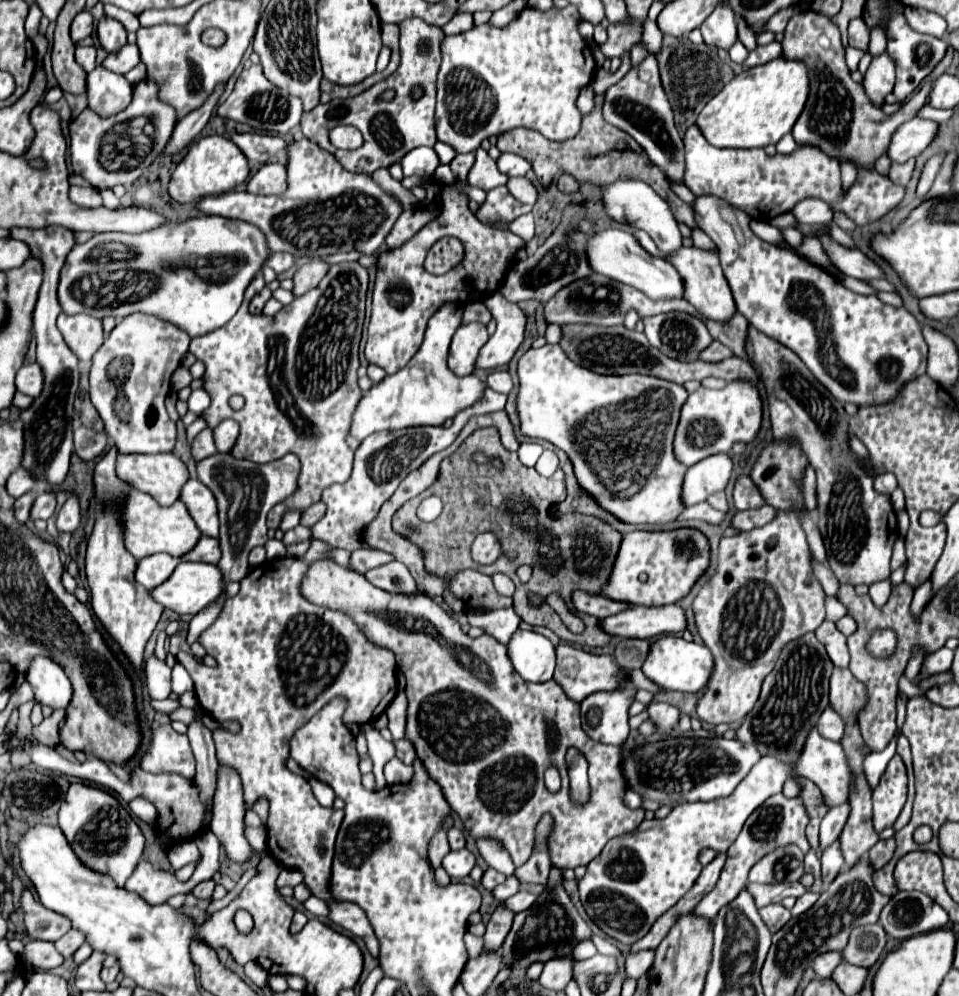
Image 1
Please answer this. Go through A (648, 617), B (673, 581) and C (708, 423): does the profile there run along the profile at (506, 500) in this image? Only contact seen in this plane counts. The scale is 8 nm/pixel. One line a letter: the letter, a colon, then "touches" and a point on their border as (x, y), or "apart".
A: touches (603, 630)
B: touches (612, 566)
C: apart

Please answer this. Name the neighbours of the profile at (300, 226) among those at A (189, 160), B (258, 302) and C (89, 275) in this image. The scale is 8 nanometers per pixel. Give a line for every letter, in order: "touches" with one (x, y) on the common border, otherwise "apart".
A: touches (210, 195)
B: apart
C: touches (240, 220)

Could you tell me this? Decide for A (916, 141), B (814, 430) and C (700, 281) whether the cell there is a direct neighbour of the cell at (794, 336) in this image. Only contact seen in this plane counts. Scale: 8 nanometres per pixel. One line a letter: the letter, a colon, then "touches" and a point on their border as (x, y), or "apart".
A: apart
B: touches (798, 359)
C: touches (726, 281)

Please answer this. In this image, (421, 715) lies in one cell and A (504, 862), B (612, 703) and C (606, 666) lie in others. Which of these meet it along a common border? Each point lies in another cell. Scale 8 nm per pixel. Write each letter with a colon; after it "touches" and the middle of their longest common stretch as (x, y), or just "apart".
A: touches (502, 845)
B: touches (589, 735)
C: touches (565, 692)

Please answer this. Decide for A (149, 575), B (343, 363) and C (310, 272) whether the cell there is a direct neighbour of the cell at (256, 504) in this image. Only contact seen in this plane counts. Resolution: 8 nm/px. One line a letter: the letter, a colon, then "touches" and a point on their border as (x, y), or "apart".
A: apart
B: touches (270, 460)
C: apart

